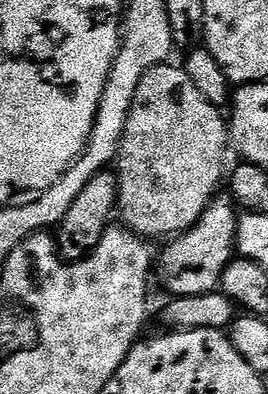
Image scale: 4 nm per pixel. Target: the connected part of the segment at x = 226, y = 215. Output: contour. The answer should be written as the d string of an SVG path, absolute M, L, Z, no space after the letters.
M216 197L199 217L199 223L166 243L168 246L163 250L163 282L172 290L172 295L184 298L220 289L225 268L237 250L239 218L234 209L236 207L230 197Z

